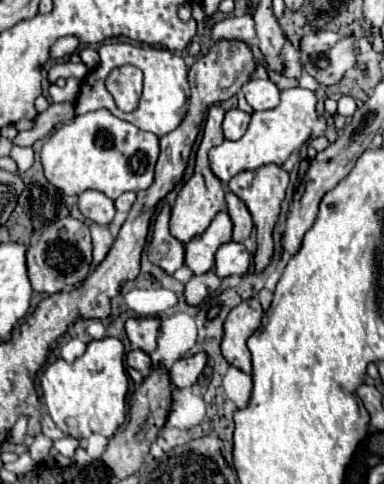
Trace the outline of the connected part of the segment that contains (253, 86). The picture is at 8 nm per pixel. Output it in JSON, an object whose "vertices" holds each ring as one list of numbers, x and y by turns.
{"vertices":[[252,78,242,86,242,92,254,110,270,110,280,104,280,92,276,84,270,82,268,78,266,80]]}

